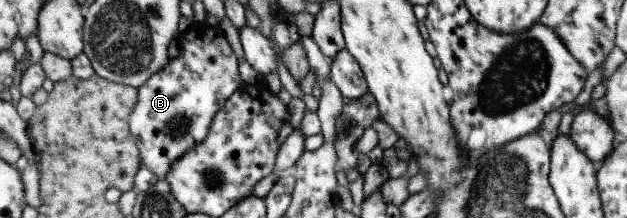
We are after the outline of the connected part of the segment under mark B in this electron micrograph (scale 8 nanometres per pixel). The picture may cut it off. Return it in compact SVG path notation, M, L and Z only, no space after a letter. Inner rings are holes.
M205 27L199 37L185 41L179 55L169 58L157 73L149 76L143 85L136 89L136 100L128 115L127 125L133 141L136 143L140 161L149 168L158 179L164 179L169 164L185 153L193 144L204 140L209 131L209 124L217 109L237 89L238 61L227 44L225 37L217 27Z

